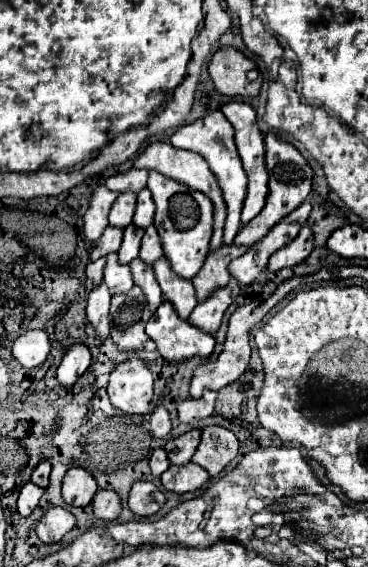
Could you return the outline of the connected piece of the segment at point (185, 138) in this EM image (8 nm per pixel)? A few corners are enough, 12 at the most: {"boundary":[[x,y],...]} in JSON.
{"boundary":[[221,111],[179,127],[177,149],[199,153],[227,203],[225,243],[241,229],[247,191],[233,127]]}

